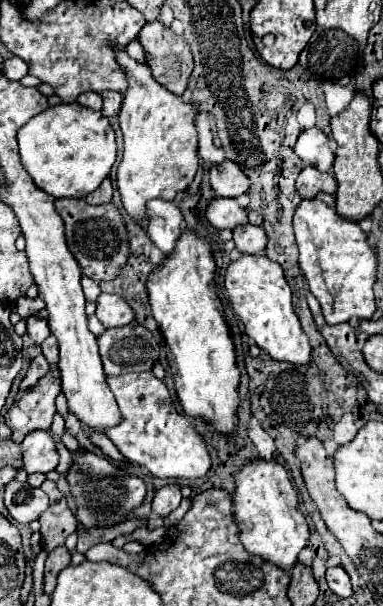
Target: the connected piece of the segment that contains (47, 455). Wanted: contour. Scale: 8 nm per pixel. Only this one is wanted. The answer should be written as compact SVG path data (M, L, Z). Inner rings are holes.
M33 430L31 434L27 434L25 440L21 442L21 452L23 452L23 470L27 474L35 472L47 474L55 470L59 462L55 444L45 430Z

